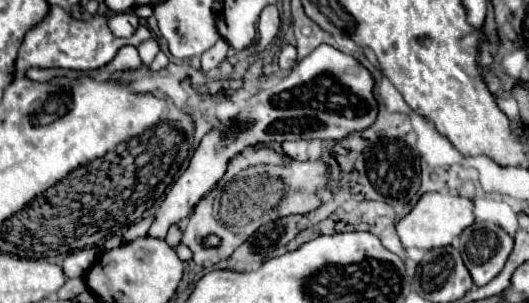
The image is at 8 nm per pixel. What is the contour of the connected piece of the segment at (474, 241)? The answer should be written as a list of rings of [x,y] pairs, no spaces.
[[[489,222],[465,228],[459,240],[459,252],[477,286],[485,286],[503,270],[511,250],[513,238]]]

